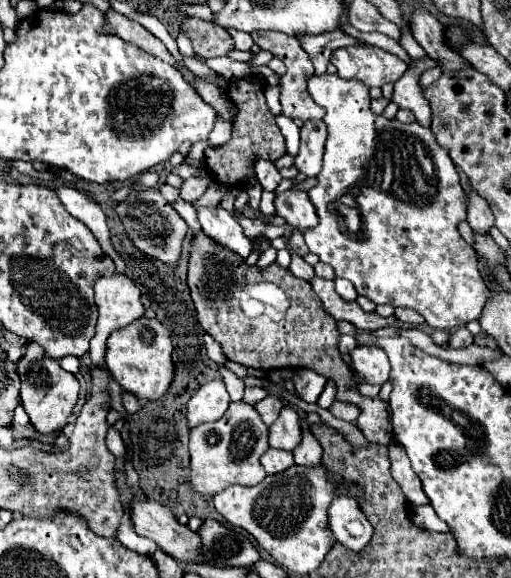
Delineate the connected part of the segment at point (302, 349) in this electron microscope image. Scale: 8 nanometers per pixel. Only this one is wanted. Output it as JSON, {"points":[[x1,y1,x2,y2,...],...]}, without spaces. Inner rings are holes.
{"points":[[199,231,191,239,191,255,189,255,189,271,187,271,187,285,191,289,191,299,197,309,197,319,201,327,221,343,223,353,229,361,241,363,245,367,257,367,257,369,281,369,281,367,307,367,313,369,325,377,335,379,337,383,337,399,357,403,361,407,361,415,357,419,357,427,367,437,369,443,381,443,389,445,393,439,393,427,391,427,388,402,383,399,371,399,359,393,359,385,353,383,351,367,347,367,341,361,341,353,337,351,337,323,329,313,323,309,321,299,315,295,309,281,303,281,295,277,289,269,281,267,279,263,271,263,265,269,259,269,257,265,247,265,245,259,233,255,233,251,225,251,219,243,213,243,209,235],[262,281,271,281,279,285,291,299,291,307,283,315,281,321,267,321,267,315,263,315,263,303,253,301,256,304,256,312,260,312,259,319,247,317,239,307,239,291,245,287,245,283,252,283,251,287]]}

